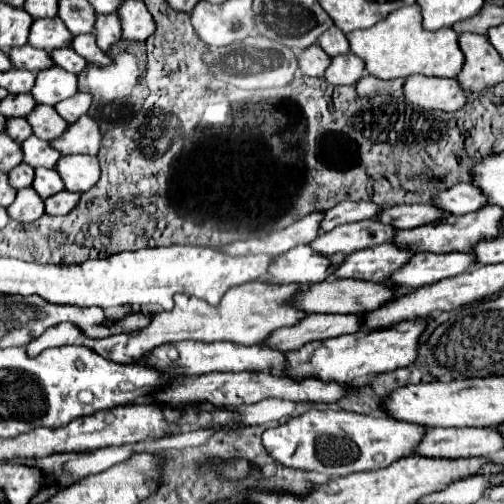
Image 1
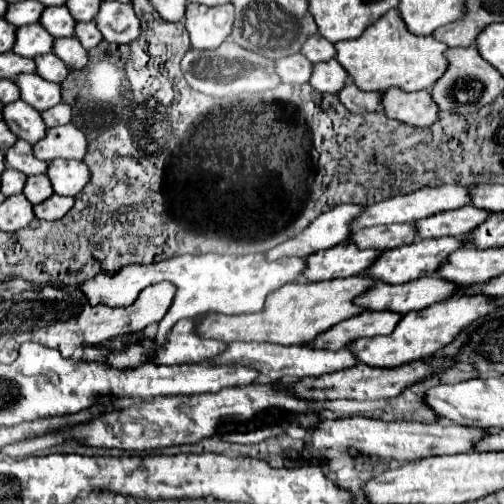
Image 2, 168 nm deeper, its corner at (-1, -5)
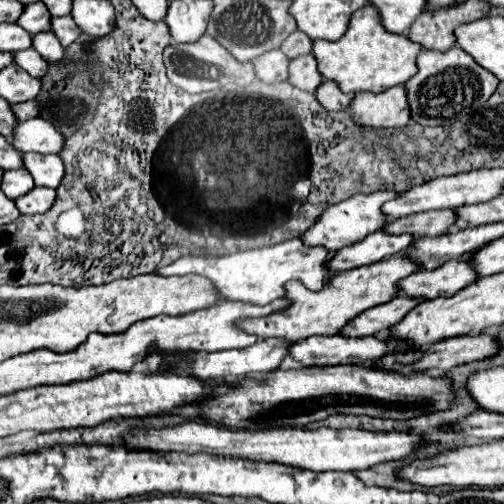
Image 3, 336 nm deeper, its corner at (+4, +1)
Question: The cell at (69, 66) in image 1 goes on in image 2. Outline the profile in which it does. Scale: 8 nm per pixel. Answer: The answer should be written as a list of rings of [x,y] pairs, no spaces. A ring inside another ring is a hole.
[[[42,54],[34,58],[34,62],[36,62],[36,74],[48,82],[62,82],[68,74],[66,66],[62,66],[62,62],[58,62],[58,56],[54,54]]]

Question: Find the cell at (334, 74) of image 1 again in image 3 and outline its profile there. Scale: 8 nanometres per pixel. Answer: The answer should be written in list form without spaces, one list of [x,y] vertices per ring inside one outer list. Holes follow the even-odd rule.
[[[313,54],[299,56],[291,60],[289,66],[289,82],[305,92],[315,92],[317,84],[321,84],[321,72],[317,72],[317,60],[313,60]]]

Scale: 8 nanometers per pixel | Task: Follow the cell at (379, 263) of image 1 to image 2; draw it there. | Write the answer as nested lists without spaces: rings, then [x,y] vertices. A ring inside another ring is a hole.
[[[448,236],[448,238],[434,238],[434,240],[418,240],[418,242],[402,246],[402,248],[392,248],[392,250],[382,252],[382,258],[378,258],[378,262],[374,262],[368,276],[378,278],[386,284],[404,284],[404,282],[410,282],[410,280],[416,280],[422,276],[434,276],[440,270],[440,266],[448,260],[448,256],[462,246],[464,246],[462,238]]]

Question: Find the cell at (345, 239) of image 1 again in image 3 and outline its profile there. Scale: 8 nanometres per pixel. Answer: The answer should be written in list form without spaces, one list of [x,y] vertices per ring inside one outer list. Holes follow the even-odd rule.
[[[429,210],[411,214],[405,218],[389,220],[385,224],[383,232],[387,234],[411,234],[411,236],[439,236],[451,230],[455,224],[455,212],[453,210]]]

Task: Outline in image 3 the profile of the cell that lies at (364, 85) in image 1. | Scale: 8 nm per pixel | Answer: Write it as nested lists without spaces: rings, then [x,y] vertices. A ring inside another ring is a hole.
[[[323,80],[323,84],[317,88],[317,100],[321,102],[323,108],[327,110],[347,110],[349,108],[349,100],[353,96],[341,92],[341,88],[337,88],[337,84],[333,84],[333,80]]]

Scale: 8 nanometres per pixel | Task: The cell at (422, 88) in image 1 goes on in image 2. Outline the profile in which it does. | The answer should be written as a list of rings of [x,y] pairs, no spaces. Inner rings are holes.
[[[386,90],[382,94],[384,114],[392,120],[404,122],[416,128],[428,128],[438,118],[438,106],[430,102],[428,90],[404,92],[404,90]]]

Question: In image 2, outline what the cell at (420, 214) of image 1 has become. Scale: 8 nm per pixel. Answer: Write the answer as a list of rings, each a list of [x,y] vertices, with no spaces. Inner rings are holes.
[[[462,206],[458,210],[448,210],[446,214],[434,214],[434,218],[426,218],[416,222],[422,238],[440,238],[440,236],[464,236],[470,234],[476,226],[480,226],[490,216],[488,210],[476,206]]]

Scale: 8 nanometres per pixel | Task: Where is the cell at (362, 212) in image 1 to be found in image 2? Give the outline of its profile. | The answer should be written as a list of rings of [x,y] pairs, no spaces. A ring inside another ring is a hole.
[[[444,184],[444,186],[430,186],[430,188],[422,188],[416,190],[412,194],[406,196],[394,196],[388,200],[382,200],[378,204],[372,204],[366,208],[366,214],[362,214],[362,218],[358,218],[358,222],[354,222],[354,230],[360,228],[368,228],[368,226],[380,226],[380,224],[396,224],[396,222],[416,222],[446,210],[456,210],[462,208],[470,202],[470,190],[472,186],[460,186],[460,184]]]

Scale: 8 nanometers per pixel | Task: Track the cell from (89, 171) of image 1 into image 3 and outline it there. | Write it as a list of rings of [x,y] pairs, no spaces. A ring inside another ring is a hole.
[[[23,154],[23,162],[37,186],[57,188],[65,176],[65,164],[59,154]]]

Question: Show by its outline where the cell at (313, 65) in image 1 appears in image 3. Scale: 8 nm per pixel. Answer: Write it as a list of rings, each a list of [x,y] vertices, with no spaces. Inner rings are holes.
[[[271,50],[253,60],[257,78],[263,82],[283,82],[289,78],[289,58],[281,50]]]

